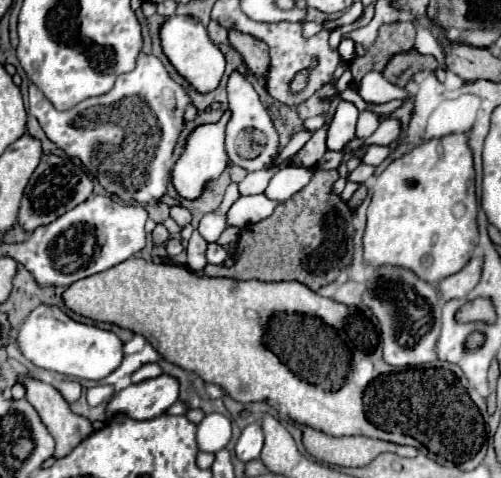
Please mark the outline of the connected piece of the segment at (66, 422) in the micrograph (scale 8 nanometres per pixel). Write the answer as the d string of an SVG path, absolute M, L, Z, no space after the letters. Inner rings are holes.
M23 379L27 387L27 401L41 415L47 431L55 439L55 459L61 459L73 451L81 441L93 433L93 423L69 409L69 403L59 395L59 391L39 379Z

